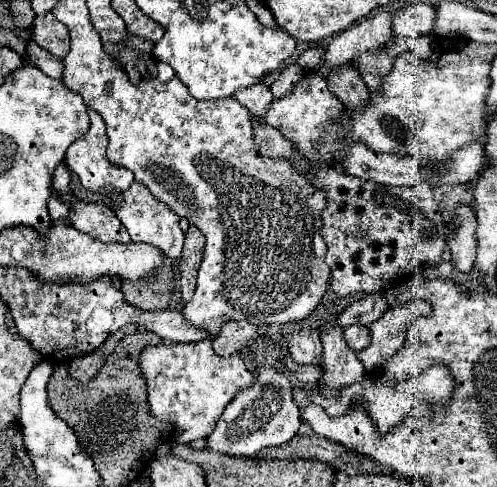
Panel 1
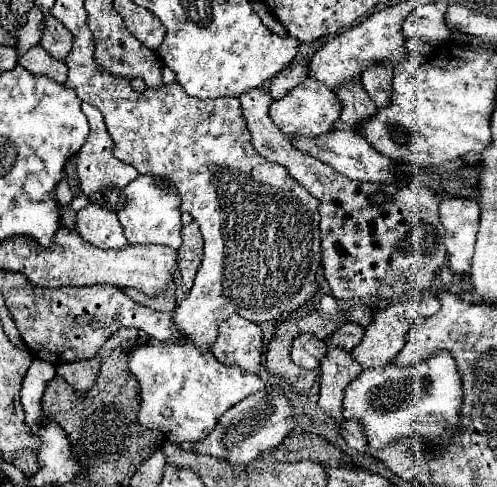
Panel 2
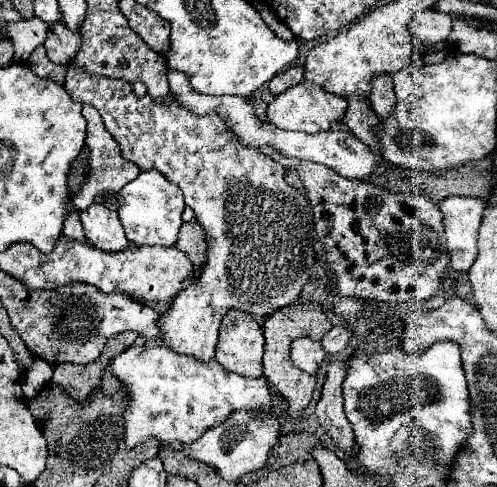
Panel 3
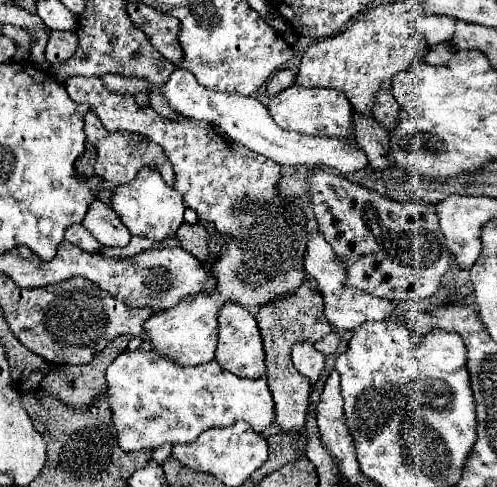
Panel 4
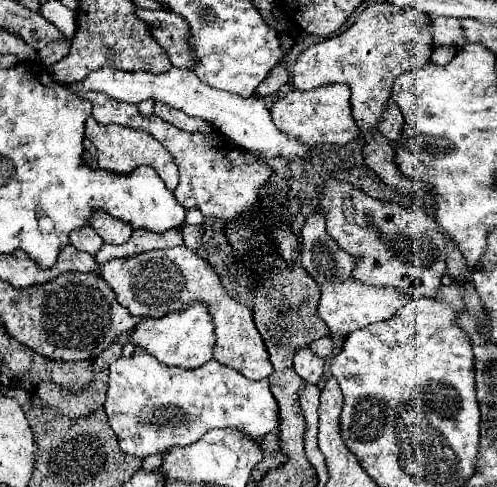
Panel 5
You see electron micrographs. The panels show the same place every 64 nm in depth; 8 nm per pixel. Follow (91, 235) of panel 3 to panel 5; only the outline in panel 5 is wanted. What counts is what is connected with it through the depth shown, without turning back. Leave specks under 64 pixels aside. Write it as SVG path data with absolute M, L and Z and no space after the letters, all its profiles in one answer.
M96 212L96 216L92 218L92 224L90 224L102 238L104 242L108 244L124 244L130 234L132 234L132 228L130 224L124 224L120 220L112 220L112 216L104 214L104 212Z

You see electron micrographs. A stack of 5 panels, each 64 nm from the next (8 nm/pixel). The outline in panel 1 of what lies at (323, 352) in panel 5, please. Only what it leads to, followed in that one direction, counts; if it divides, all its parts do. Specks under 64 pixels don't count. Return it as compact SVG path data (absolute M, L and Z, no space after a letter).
M348 326L348 328L344 328L344 334L342 334L342 336L344 336L344 342L346 342L354 352L366 348L368 342L370 342L370 332L368 332L366 326Z

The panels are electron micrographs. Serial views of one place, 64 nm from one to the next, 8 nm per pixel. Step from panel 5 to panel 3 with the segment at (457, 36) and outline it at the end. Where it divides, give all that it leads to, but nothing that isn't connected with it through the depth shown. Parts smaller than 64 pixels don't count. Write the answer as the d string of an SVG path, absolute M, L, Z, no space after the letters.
M424 10L418 12L410 20L410 32L416 36L422 44L434 46L438 42L446 42L452 30L452 20L444 12L434 12L434 10Z

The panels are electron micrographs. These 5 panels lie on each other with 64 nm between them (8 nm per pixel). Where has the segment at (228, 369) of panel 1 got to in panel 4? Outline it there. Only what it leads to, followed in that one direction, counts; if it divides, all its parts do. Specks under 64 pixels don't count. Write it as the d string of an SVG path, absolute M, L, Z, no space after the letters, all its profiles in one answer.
M154 350L122 352L106 370L108 382L108 404L112 412L112 422L118 432L118 444L124 452L156 450L164 444L190 444L208 428L222 428L236 424L240 420L248 422L258 434L264 432L274 422L274 400L268 390L266 378L250 380L234 376L232 372L220 368L216 360L204 366L180 366Z

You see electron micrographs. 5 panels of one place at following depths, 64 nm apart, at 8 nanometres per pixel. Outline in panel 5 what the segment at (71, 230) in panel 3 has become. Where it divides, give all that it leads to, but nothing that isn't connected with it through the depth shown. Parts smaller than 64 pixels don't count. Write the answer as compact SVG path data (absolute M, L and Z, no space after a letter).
M80 228L80 230L72 232L72 238L74 238L72 246L74 246L76 250L84 250L84 252L88 252L88 254L92 254L92 256L94 256L94 254L102 248L102 244L104 244L104 240L102 240L96 232L92 232L92 228Z

